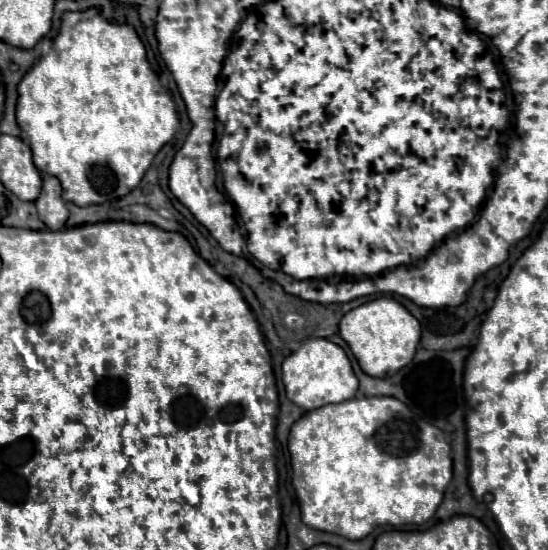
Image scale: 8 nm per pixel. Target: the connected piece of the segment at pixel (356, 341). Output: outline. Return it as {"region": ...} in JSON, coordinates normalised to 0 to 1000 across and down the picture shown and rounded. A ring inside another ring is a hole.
{"region":[[[697,538],[637,569],[619,584],[619,609],[633,620],[641,642],[655,656],[655,667],[677,685],[706,685],[724,678],[757,645],[768,591],[765,584],[715,538]]]}

